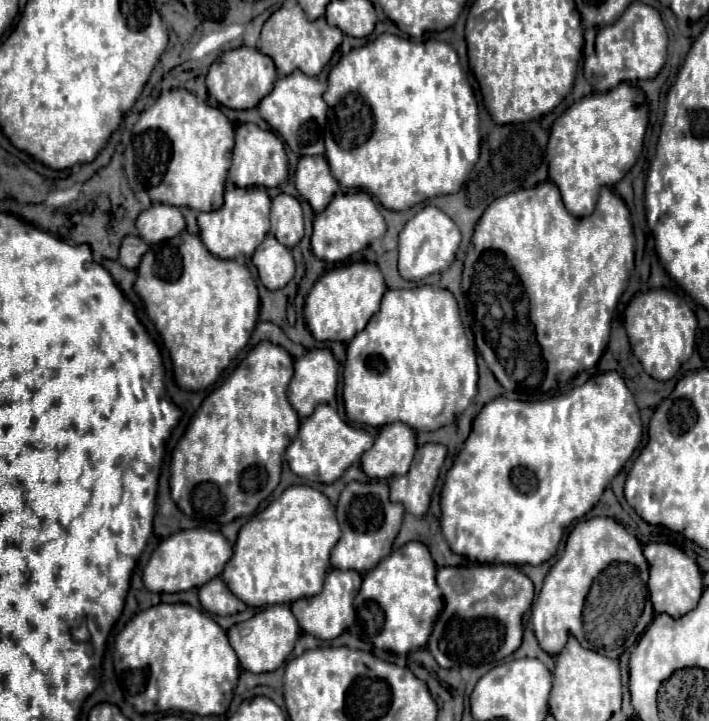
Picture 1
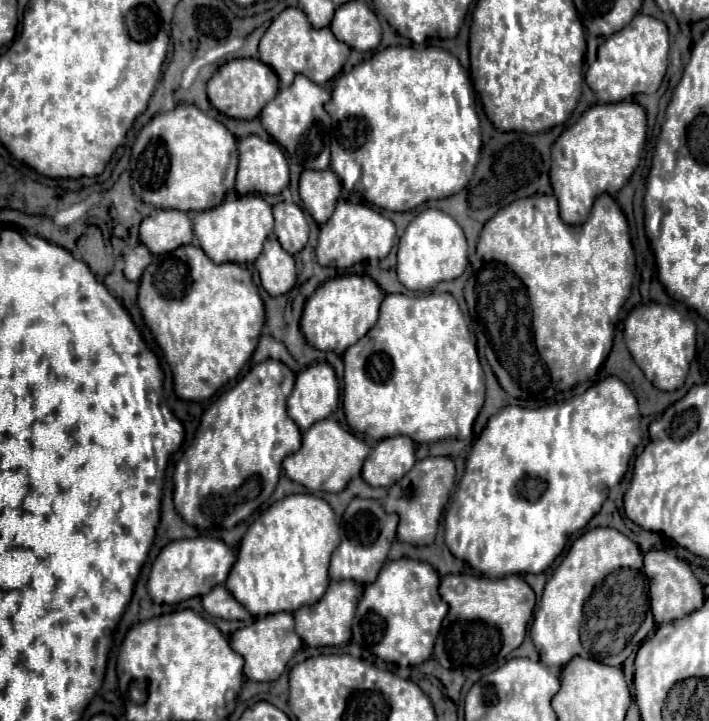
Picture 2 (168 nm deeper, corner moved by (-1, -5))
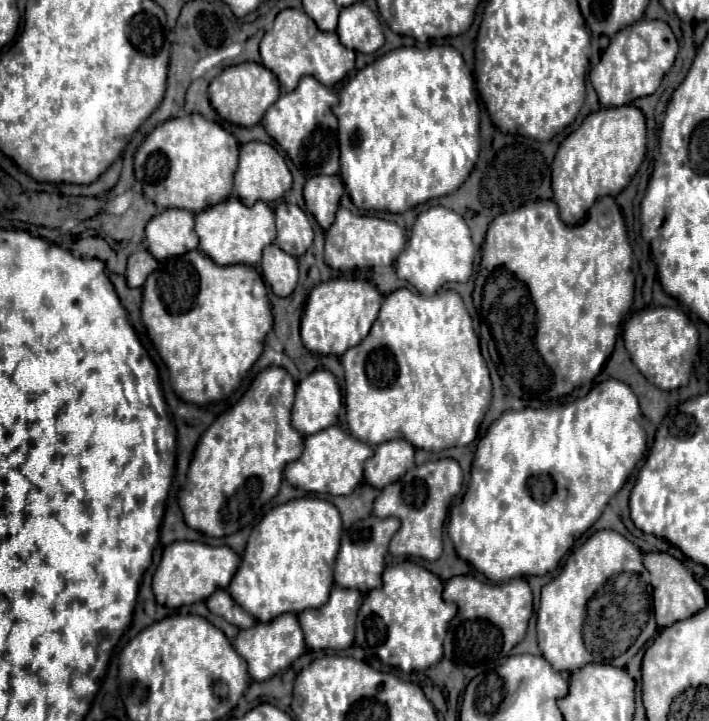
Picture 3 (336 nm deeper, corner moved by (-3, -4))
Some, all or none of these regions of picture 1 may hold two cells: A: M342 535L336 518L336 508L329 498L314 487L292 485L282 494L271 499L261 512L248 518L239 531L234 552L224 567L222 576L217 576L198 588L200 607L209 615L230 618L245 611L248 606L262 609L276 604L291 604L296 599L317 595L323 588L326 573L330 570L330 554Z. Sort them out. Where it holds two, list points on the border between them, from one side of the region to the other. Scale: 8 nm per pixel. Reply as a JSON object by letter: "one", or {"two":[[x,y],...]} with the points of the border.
{"A":{"two":[[222,576],[223,582],[247,606]]}}

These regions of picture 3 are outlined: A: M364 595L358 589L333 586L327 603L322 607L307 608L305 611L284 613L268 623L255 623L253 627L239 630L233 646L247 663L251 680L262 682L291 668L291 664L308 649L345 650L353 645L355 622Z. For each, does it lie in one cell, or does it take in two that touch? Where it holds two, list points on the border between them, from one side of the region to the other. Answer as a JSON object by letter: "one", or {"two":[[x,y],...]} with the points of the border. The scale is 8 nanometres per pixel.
{"A":{"two":[[297,614],[296,618],[301,628],[302,638],[308,648]]}}

